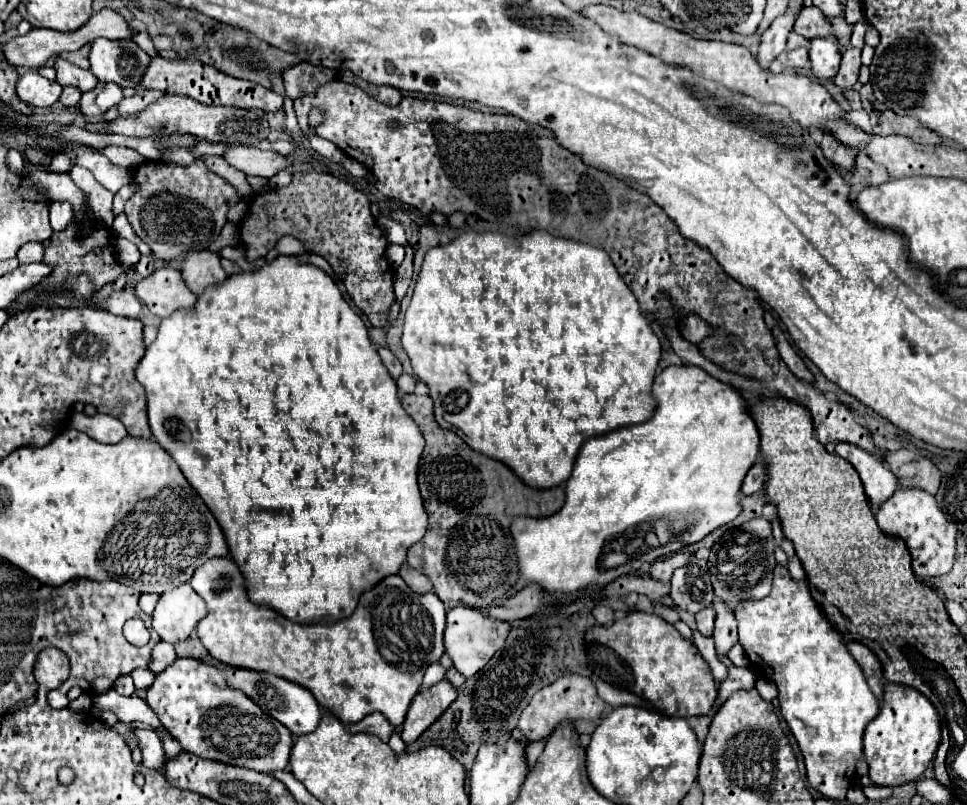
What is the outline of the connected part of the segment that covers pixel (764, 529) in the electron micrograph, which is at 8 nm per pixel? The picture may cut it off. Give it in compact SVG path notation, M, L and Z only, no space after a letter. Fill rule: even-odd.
M753 518L741 526L727 530L711 548L709 570L713 578L715 596L735 610L747 600L761 600L769 594L775 570L775 542L771 536L771 524L765 518Z

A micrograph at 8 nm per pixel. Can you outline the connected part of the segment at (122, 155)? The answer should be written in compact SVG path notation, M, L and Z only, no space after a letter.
M109 146L105 150L101 150L113 164L117 166L125 166L125 168L137 168L141 164L147 162L147 158L143 158L141 154L137 154L131 148L117 148L117 146Z

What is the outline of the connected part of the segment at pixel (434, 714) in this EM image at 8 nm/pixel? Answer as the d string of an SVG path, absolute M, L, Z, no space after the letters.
M441 680L433 688L419 692L413 698L405 722L401 726L403 742L415 742L435 722L435 718L439 718L443 710L447 710L447 706L455 700L455 694L457 690L447 680Z

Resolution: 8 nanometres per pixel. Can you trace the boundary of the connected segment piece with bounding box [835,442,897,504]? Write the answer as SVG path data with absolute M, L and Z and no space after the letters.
M837 442L835 454L851 462L853 468L859 472L861 482L865 486L865 494L871 500L871 504L879 504L883 502L883 498L889 498L895 492L897 488L895 474L875 454L849 442Z

